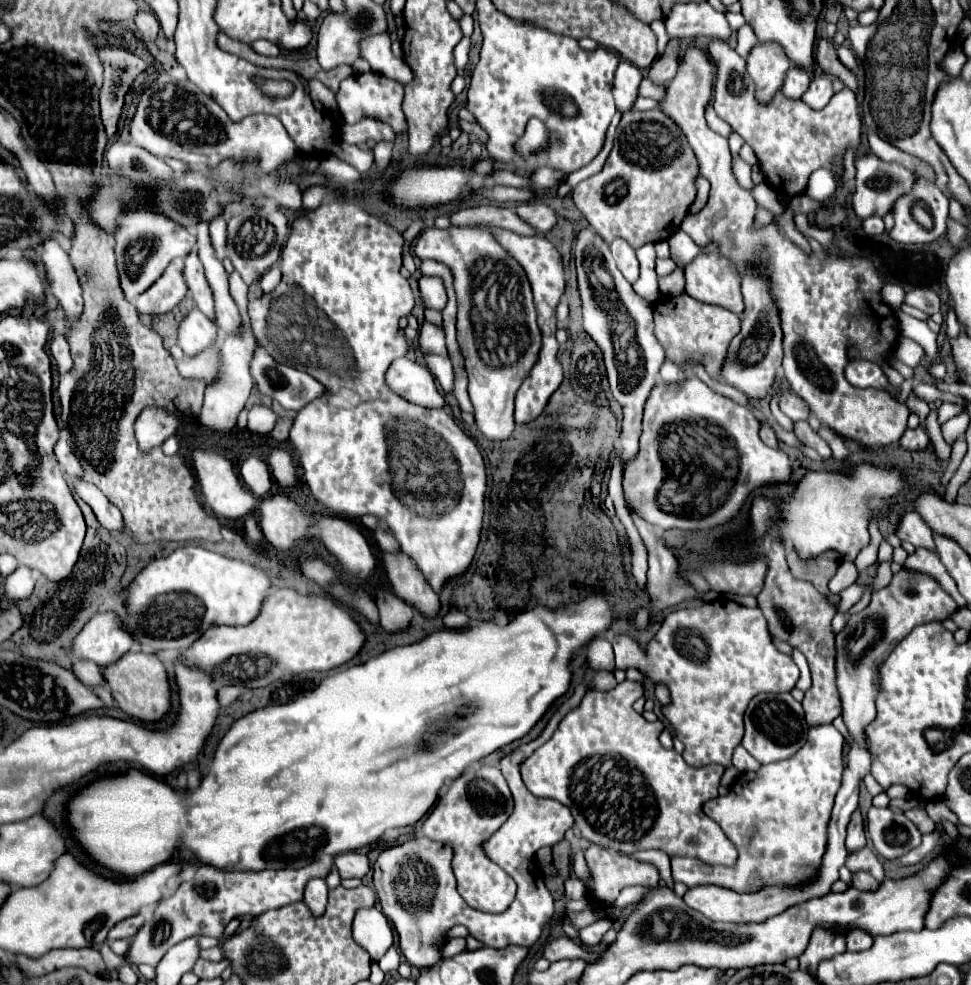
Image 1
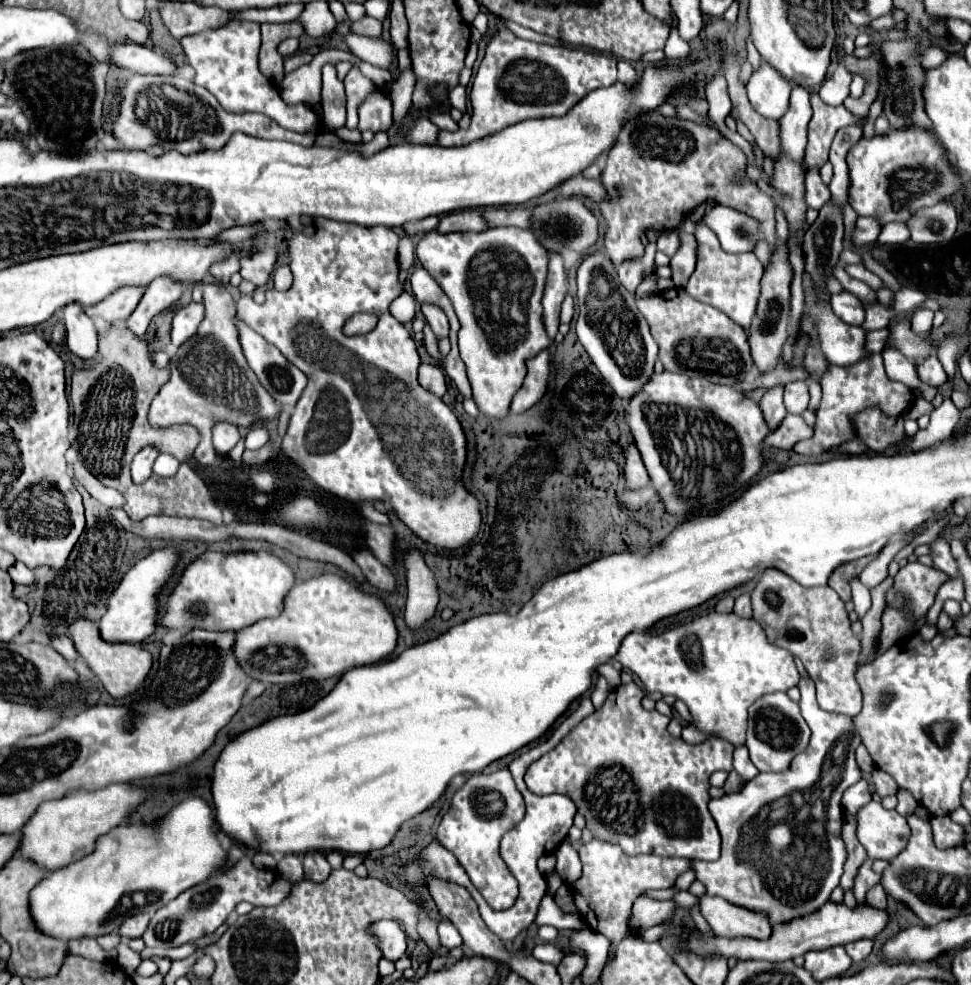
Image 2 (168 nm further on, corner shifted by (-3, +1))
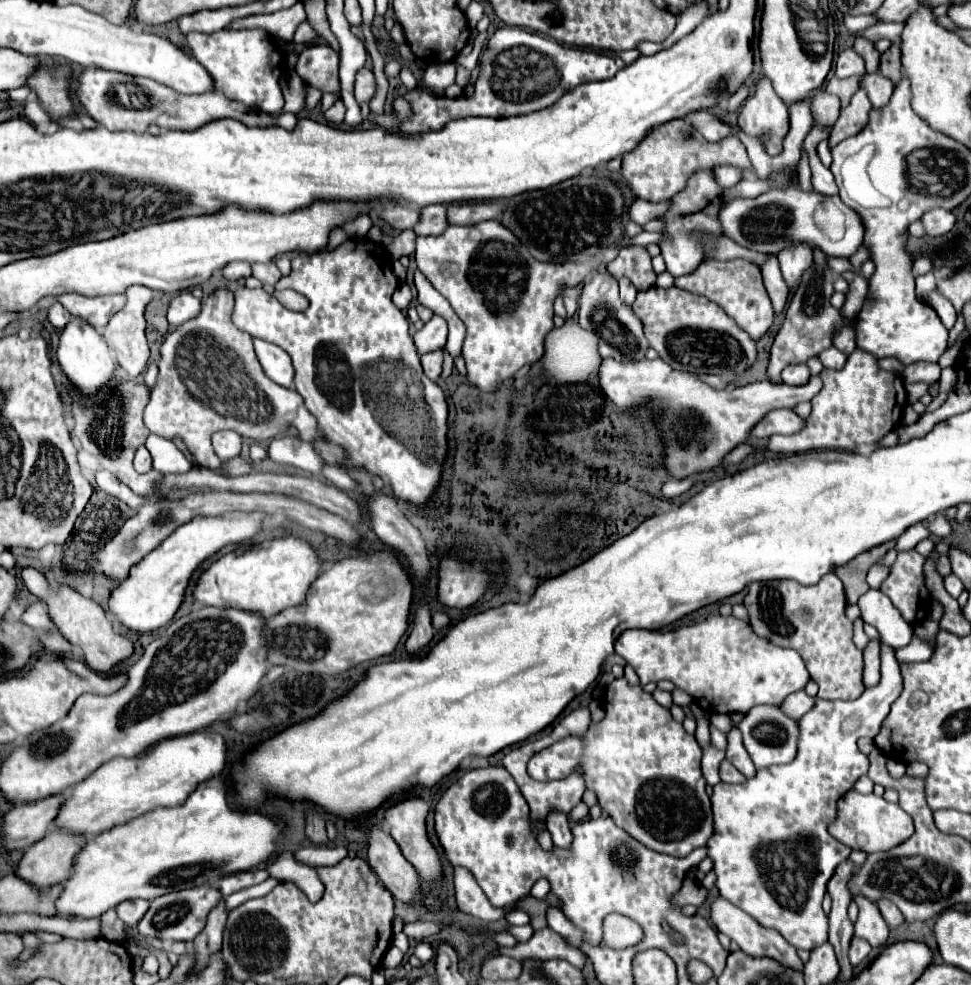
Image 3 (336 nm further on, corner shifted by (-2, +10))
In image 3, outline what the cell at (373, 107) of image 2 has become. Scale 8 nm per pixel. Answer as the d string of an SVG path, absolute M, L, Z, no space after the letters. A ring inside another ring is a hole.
M360 68L356 74L356 100L364 102L364 100L372 100L376 92L376 82L374 82L374 74L368 68Z

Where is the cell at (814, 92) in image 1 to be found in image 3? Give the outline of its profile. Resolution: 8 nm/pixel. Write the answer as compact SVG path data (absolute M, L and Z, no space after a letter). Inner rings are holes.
M854 48L842 50L842 52L838 54L834 74L836 74L838 78L848 78L848 76L862 76L862 74L866 74L862 56L860 56Z

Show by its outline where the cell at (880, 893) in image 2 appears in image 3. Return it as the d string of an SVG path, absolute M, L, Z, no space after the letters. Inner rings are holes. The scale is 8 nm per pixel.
M886 898L878 900L878 908L880 908L880 914L884 916L884 920L886 920L886 924L888 924L890 928L898 928L898 926L904 924L902 912L900 912L890 900L886 900Z

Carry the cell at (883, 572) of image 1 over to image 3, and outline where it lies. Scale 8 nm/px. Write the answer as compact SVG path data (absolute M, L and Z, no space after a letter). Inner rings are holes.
M868 642L864 650L864 686L876 686L880 682L880 642Z

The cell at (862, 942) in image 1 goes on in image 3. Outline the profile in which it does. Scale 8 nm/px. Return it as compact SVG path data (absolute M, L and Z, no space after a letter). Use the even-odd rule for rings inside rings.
M852 938L852 944L850 944L852 966L858 966L868 954L870 954L870 944L866 944L862 938Z

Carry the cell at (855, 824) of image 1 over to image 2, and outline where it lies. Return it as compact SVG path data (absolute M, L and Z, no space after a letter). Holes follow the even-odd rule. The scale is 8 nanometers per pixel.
M845 815L845 821L843 821L843 841L845 841L845 847L847 847L847 861L845 861L845 871L843 871L843 879L841 879L841 887L847 891L853 887L853 879L857 875L857 869L863 865L863 861L867 859L867 851L865 847L859 843L857 839L857 819L855 815Z

